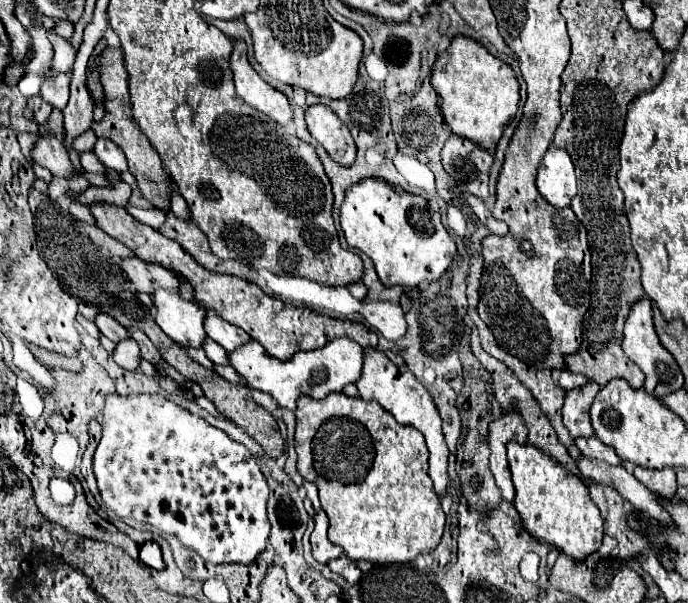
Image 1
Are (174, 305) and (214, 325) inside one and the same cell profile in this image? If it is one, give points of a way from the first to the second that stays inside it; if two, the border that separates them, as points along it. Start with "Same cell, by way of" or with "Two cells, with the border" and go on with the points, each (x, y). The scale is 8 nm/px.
Two cells, with the border (199, 306), (205, 310), (206, 319), (204, 320), (204, 328), (208, 336)

